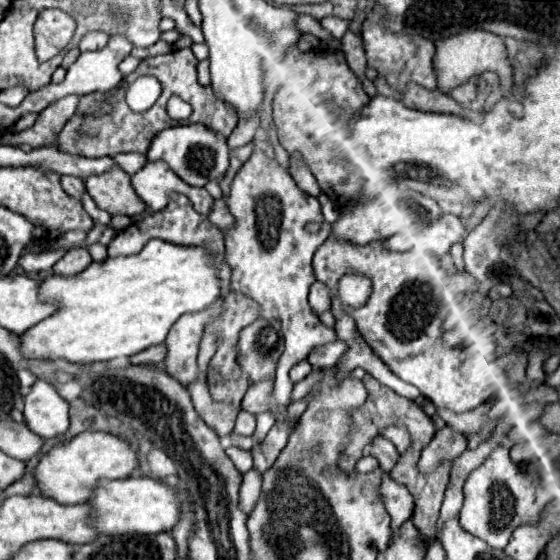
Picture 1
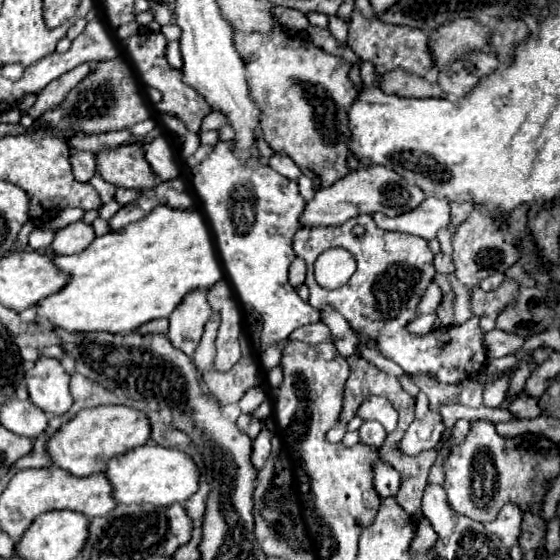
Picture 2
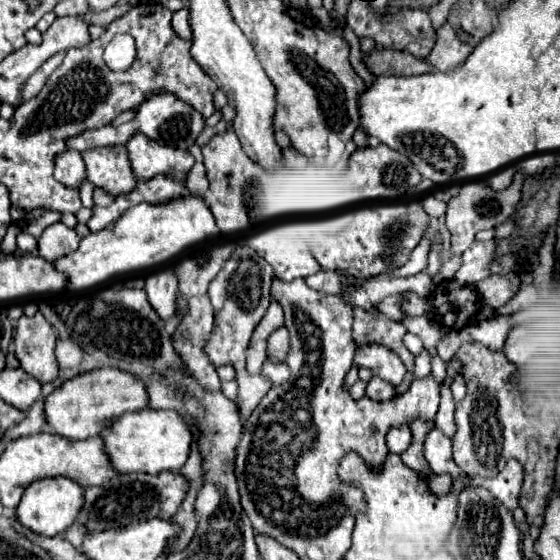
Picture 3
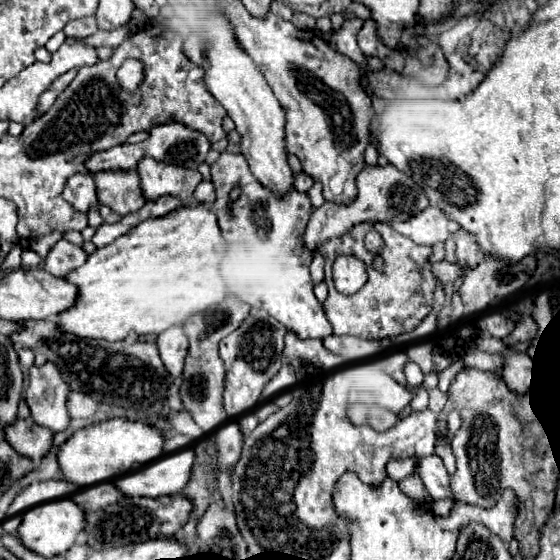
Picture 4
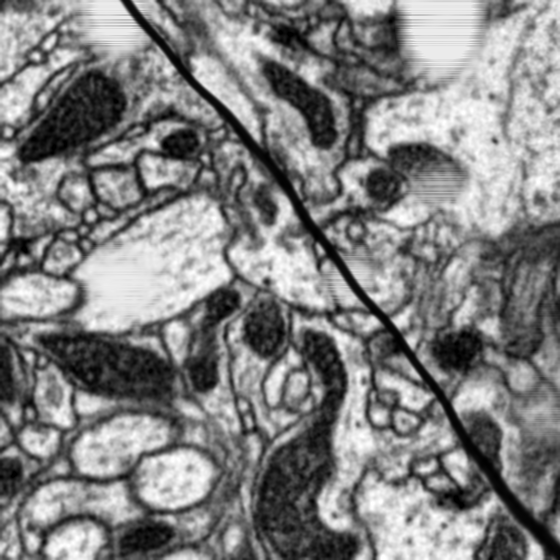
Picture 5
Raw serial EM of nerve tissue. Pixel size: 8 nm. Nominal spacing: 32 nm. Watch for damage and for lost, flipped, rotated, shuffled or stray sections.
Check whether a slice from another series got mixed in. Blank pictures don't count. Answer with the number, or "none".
none

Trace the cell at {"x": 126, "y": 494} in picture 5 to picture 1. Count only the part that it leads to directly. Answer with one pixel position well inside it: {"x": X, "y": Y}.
{"x": 20, "y": 520}

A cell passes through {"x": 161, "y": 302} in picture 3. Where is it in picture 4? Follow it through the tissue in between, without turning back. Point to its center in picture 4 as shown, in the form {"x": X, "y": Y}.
{"x": 173, "y": 345}

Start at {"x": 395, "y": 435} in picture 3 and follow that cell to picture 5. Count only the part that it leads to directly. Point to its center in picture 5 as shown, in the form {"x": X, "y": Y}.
{"x": 427, "y": 467}

